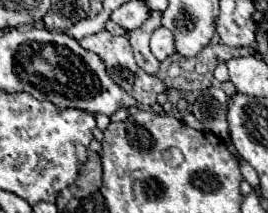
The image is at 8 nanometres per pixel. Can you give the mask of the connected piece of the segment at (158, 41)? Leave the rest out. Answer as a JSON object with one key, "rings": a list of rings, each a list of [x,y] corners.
{"rings":[[[157,27],[151,35],[151,53],[159,59],[165,61],[169,55],[173,55],[173,35],[169,35],[169,31],[165,31],[165,27]]]}

